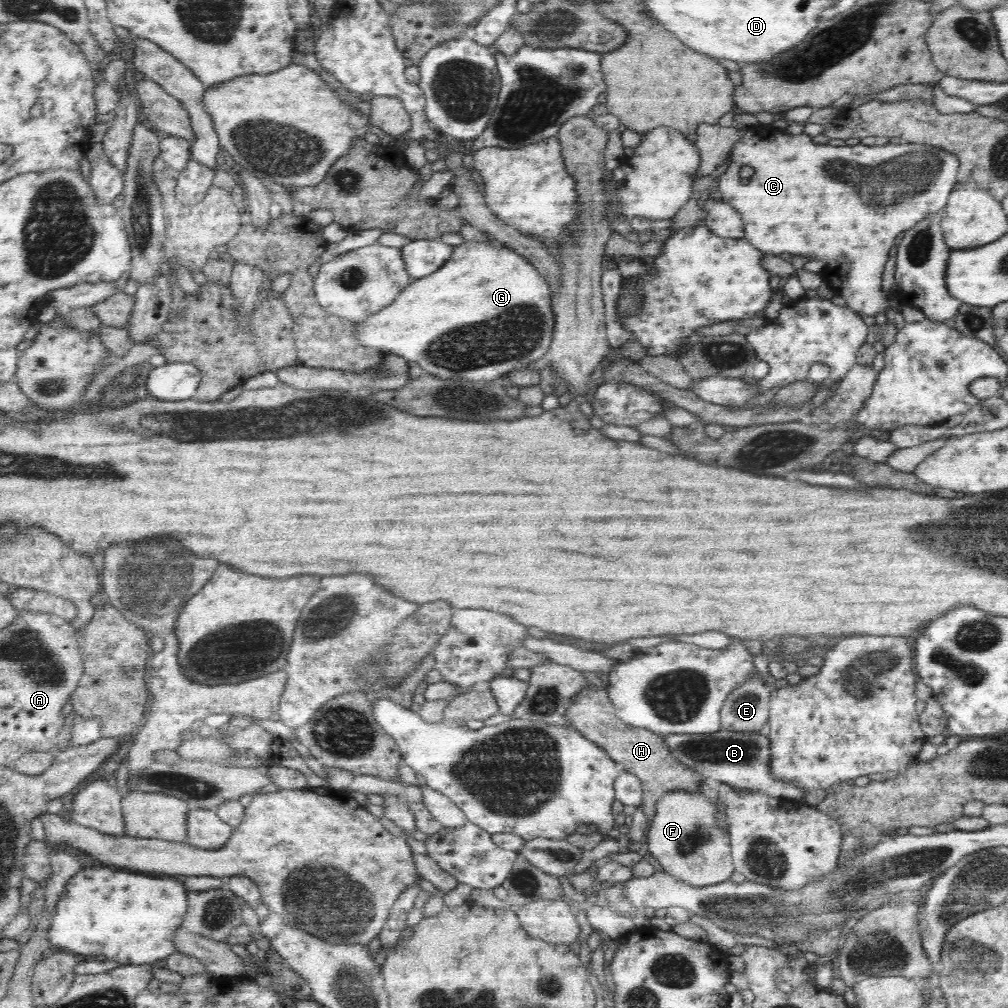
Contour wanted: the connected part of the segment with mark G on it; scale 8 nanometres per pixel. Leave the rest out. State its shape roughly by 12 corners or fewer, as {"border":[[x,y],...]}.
{"border":[[493,238],[413,240],[362,346],[442,380],[540,384],[549,285]]}

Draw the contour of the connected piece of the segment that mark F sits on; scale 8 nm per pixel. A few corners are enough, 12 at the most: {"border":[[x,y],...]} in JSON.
{"border":[[664,793],[646,834],[670,876],[703,888],[730,880],[721,800]]}

